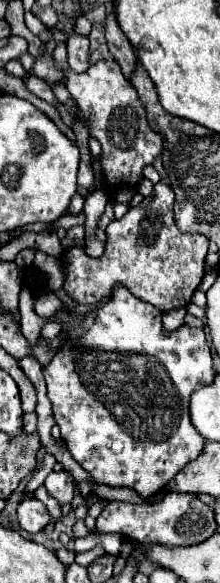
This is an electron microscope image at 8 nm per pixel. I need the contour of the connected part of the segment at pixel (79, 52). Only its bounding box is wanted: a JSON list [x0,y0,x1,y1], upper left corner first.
[68,32,90,72]

